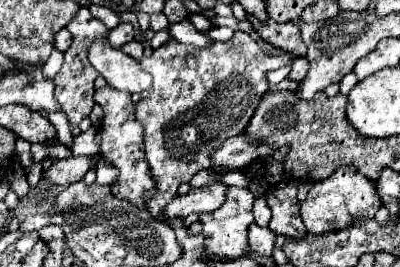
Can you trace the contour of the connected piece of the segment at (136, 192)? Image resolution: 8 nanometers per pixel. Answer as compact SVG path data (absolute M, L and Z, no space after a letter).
M111 86L99 88L93 94L93 100L103 108L105 116L103 116L103 124L101 124L101 156L111 162L119 172L119 182L111 188L113 194L121 200L129 200L135 206L145 208L145 200L143 194L155 188L151 170L147 166L145 160L145 152L143 152L143 124L137 122L135 118L135 104L131 102L131 94L127 92L119 92Z

